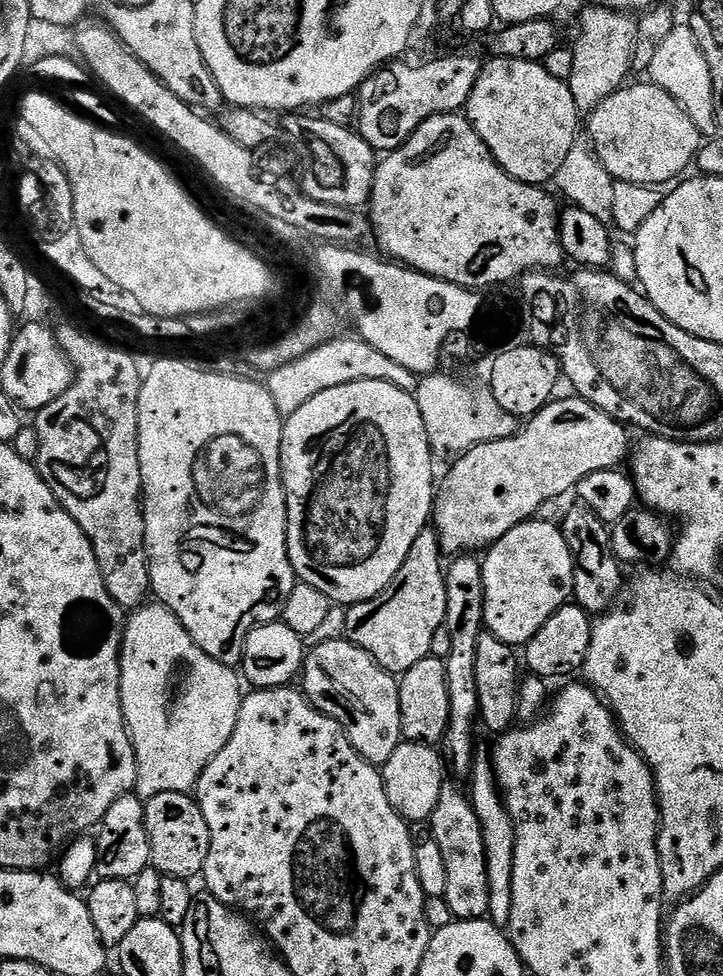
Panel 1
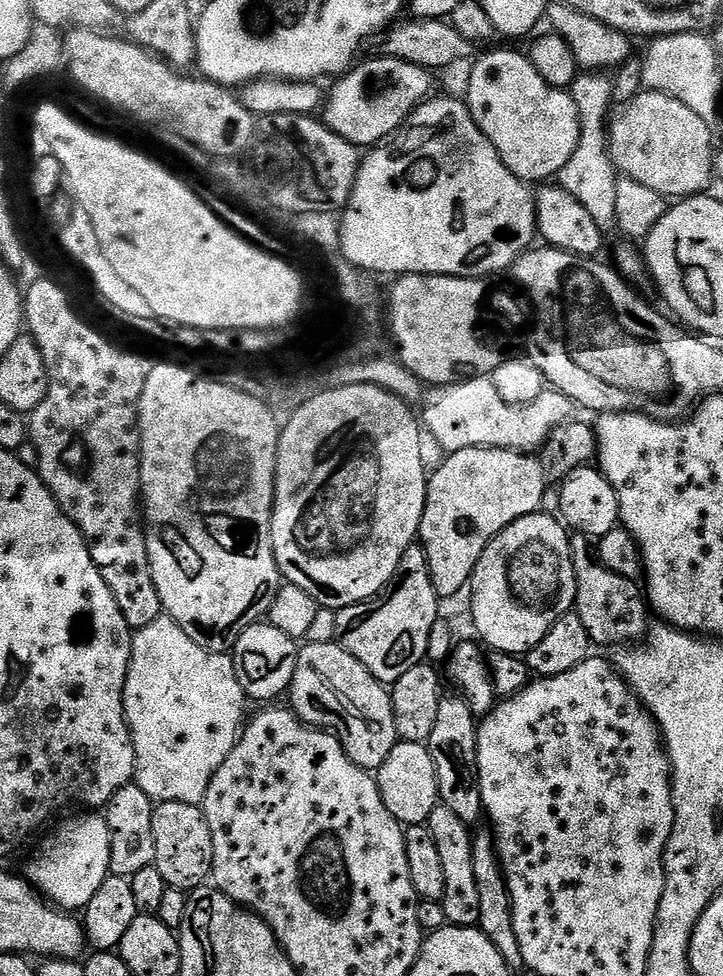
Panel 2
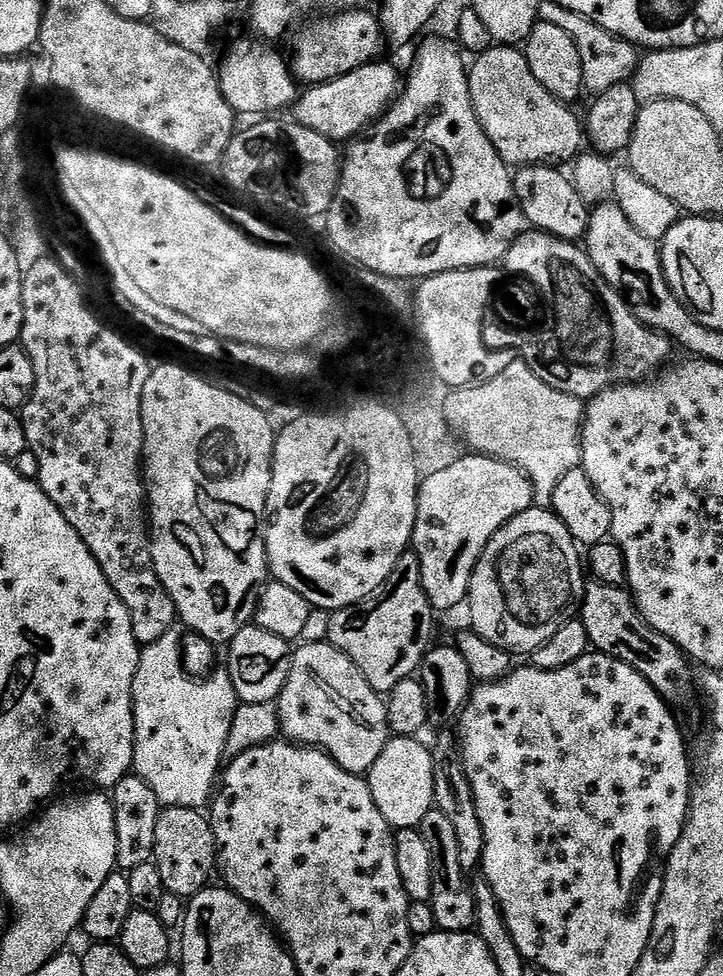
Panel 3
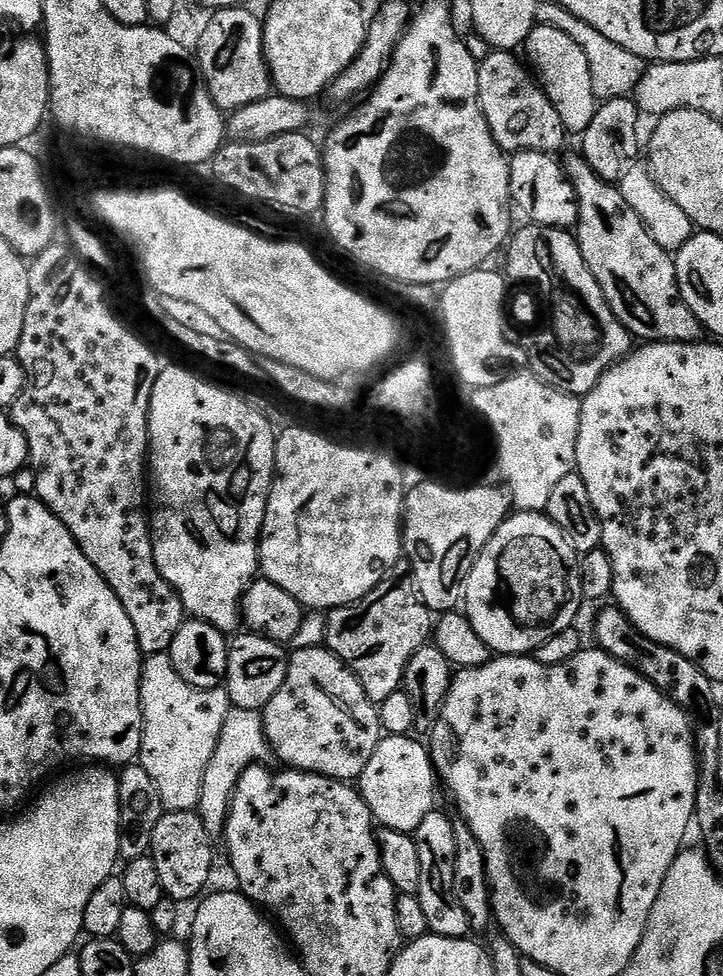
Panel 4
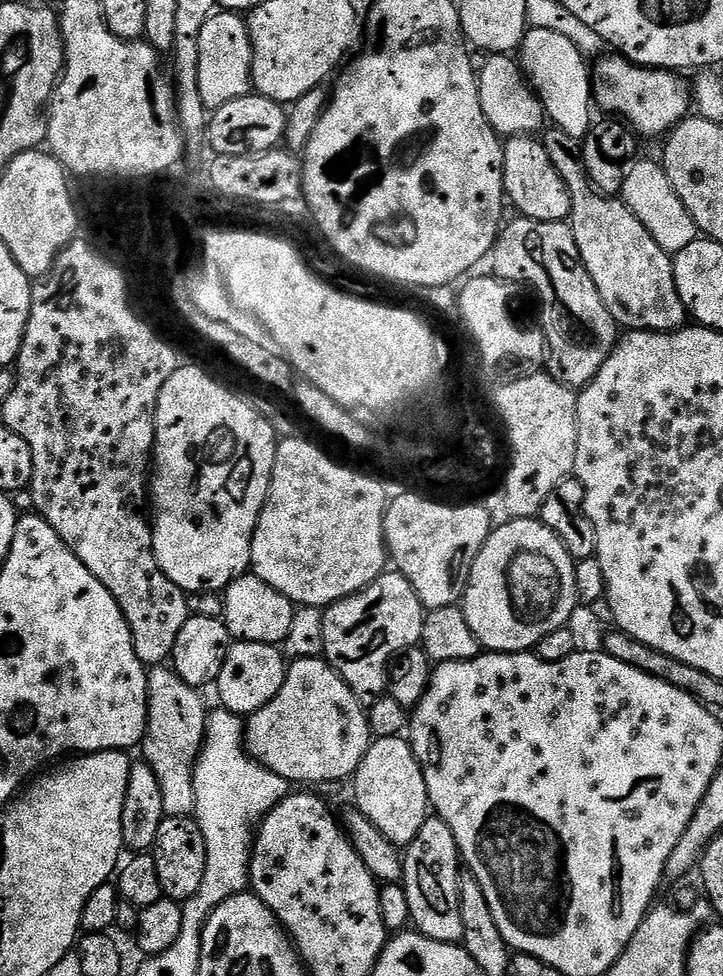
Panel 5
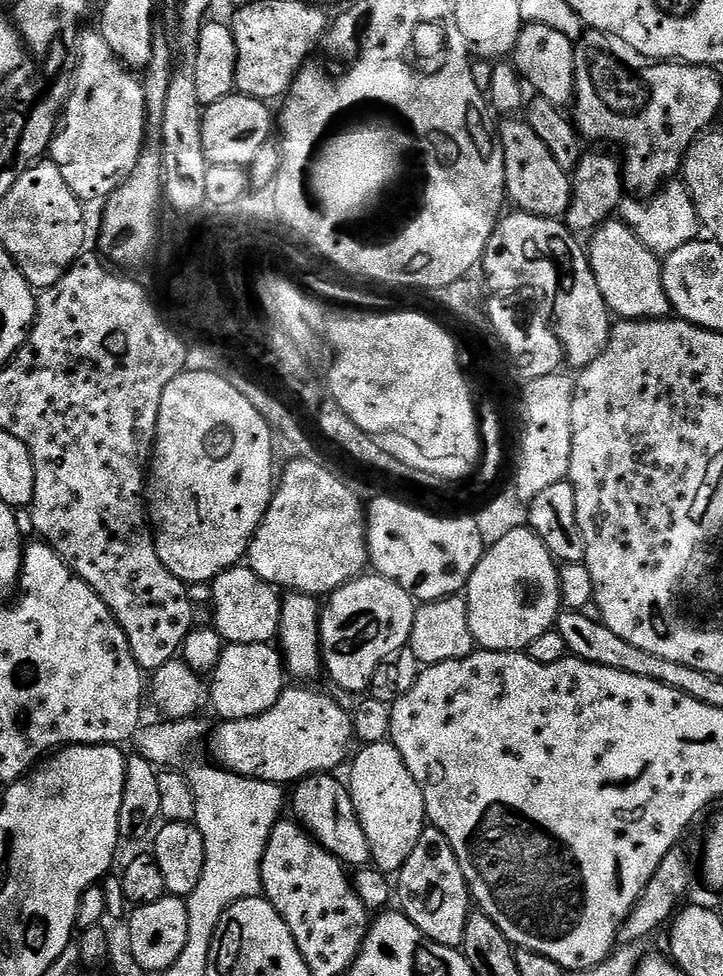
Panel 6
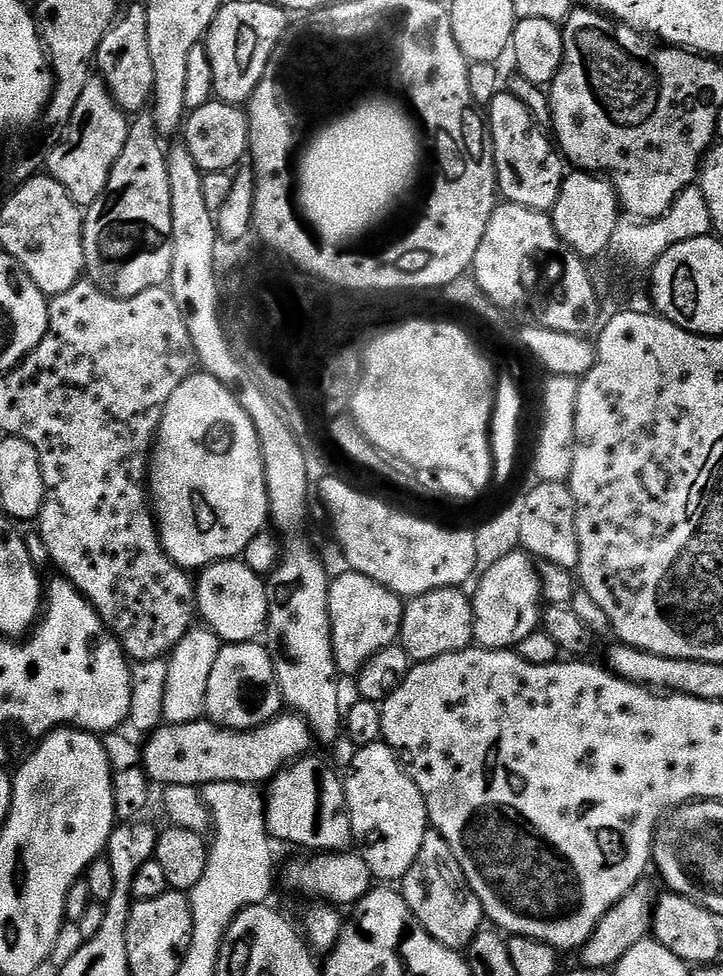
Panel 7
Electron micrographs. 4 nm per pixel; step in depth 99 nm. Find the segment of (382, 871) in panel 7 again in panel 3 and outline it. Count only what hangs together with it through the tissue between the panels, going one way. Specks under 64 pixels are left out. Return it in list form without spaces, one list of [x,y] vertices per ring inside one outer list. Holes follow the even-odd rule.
[[[393,735],[382,754],[378,754],[378,762],[374,762],[374,766],[366,773],[370,794],[374,794],[378,810],[382,810],[382,818],[386,818],[386,822],[396,830],[419,828],[422,818],[433,811],[436,802],[432,753],[427,743],[424,745],[420,742],[410,736]]]

